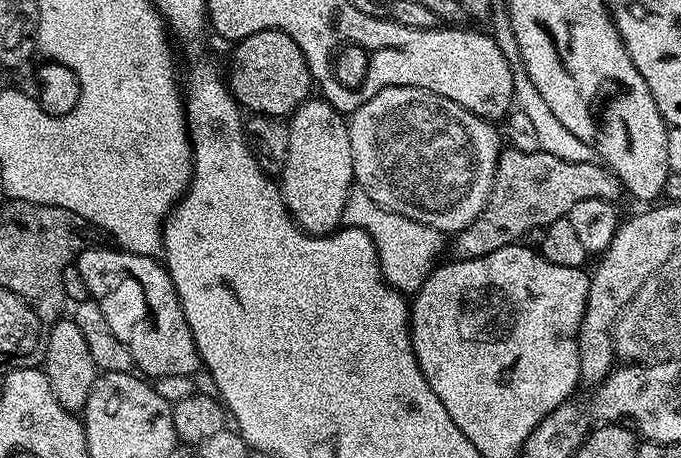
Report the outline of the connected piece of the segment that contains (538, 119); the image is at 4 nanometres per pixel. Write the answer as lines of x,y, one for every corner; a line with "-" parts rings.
500,12
496,16
494,14
493,18
487,23
486,28
494,38
495,44
502,50
502,56
506,58
507,65
510,66
511,81
514,82
514,90
512,91
513,105
517,111
529,115
530,122
533,123
534,130
537,131
541,151
554,154
555,157
560,157
566,161
570,161
572,158
586,158
592,163
597,163
599,161
597,152
592,147
584,148
584,142
575,138
574,134
570,134
566,126
551,113
550,106
546,105
542,94
538,92
534,82
531,82
525,63
522,62
521,51
518,48
517,39
514,38
512,24
507,13

